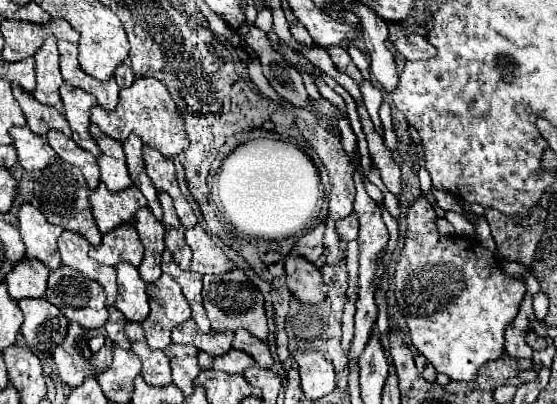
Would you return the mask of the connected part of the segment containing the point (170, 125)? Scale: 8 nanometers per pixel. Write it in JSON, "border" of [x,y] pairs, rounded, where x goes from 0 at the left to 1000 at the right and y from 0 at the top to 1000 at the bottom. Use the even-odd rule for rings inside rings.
{"border":[[[276,191],[244,196],[237,215],[219,220],[212,265],[205,275],[187,275],[180,260],[165,265],[162,300],[172,304],[194,339],[208,349],[226,349],[233,329],[244,329],[255,344],[255,354],[262,354],[273,369],[284,369],[294,389],[305,389],[305,394],[341,364],[338,334],[330,324],[327,280],[316,270],[302,220]]]}

